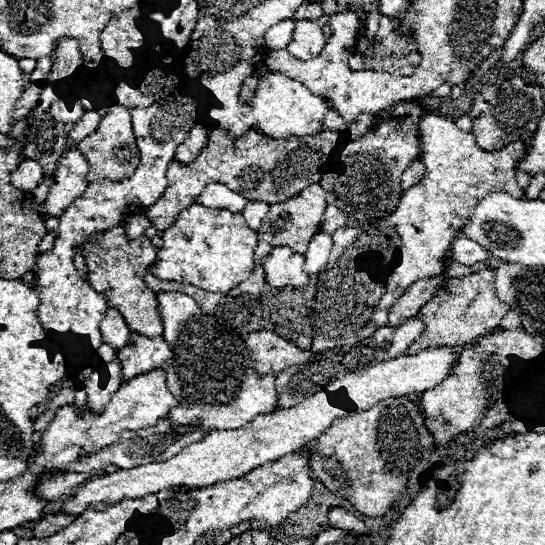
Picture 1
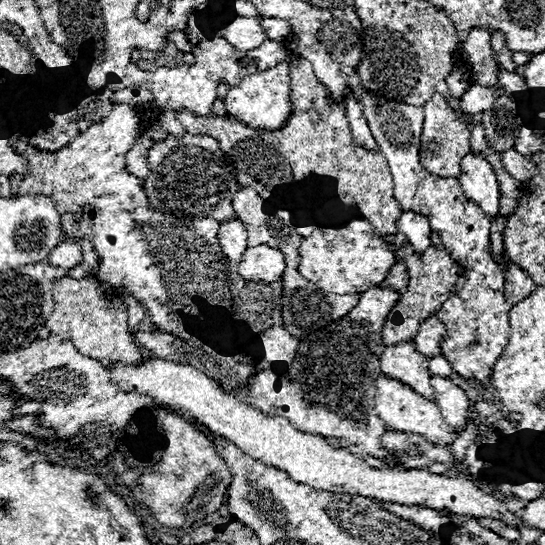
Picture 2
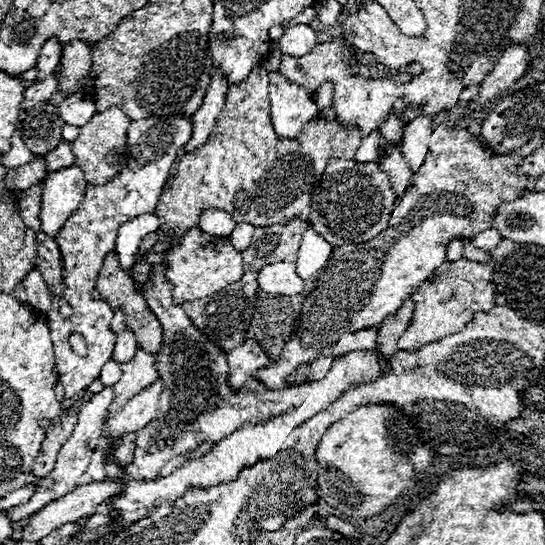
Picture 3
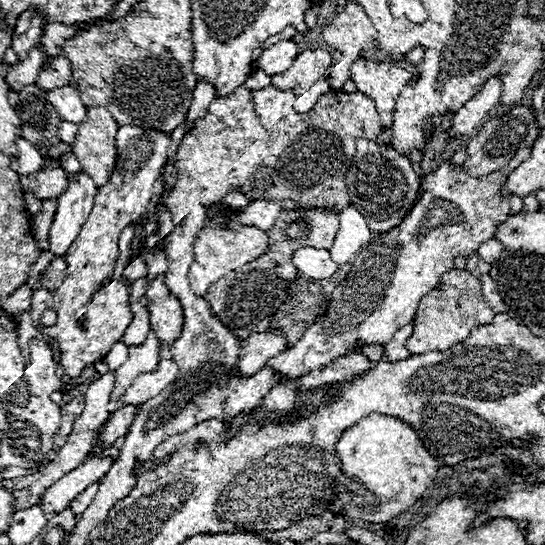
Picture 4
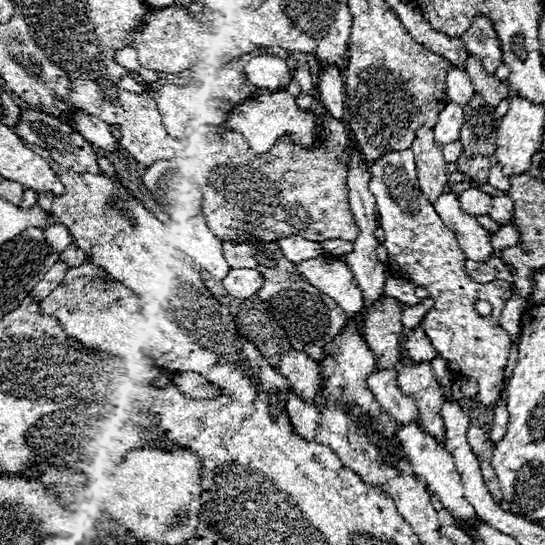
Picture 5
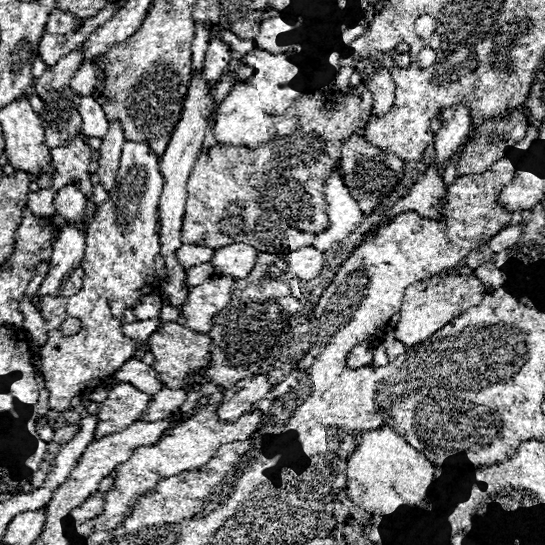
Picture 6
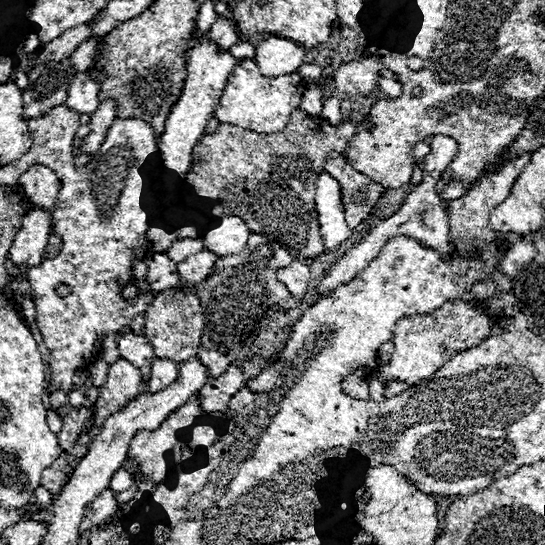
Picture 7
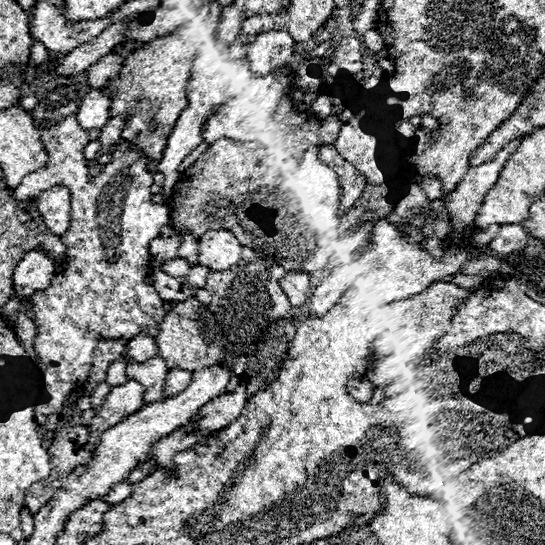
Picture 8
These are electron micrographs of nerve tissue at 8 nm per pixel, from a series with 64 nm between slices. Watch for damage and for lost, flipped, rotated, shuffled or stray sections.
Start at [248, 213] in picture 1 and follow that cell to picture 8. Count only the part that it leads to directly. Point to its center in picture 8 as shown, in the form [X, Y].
[220, 250]

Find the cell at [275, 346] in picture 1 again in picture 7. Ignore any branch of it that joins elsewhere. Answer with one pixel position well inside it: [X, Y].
[217, 395]

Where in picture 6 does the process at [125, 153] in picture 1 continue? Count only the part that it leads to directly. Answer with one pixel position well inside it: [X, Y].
[111, 149]

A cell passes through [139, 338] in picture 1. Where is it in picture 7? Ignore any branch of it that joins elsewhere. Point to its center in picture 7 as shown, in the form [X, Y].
[125, 382]

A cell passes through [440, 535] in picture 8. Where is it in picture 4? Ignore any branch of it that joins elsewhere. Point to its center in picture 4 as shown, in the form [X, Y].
[386, 471]

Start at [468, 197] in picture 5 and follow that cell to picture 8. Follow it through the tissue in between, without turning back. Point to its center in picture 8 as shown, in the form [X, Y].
[55, 205]

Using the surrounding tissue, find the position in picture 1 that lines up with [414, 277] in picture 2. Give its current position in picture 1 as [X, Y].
[136, 272]

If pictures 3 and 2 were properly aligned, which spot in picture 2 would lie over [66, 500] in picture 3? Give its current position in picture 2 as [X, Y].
[484, 492]

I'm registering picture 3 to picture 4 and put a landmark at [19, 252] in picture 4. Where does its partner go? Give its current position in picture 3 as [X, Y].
[12, 240]

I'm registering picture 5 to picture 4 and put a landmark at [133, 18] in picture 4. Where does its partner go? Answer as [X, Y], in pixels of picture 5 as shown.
[397, 24]

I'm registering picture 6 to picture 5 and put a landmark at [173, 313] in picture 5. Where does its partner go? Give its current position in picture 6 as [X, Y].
[369, 289]

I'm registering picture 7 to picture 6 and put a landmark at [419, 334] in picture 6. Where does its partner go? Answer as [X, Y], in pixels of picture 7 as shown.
[422, 369]

